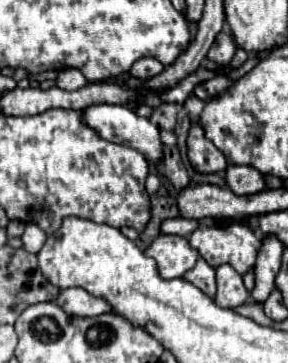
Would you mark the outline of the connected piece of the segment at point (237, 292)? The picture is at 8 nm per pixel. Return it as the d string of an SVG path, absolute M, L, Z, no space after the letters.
M223 264L217 268L217 296L215 304L223 308L235 308L249 298L247 288L243 286L241 276L229 266Z

